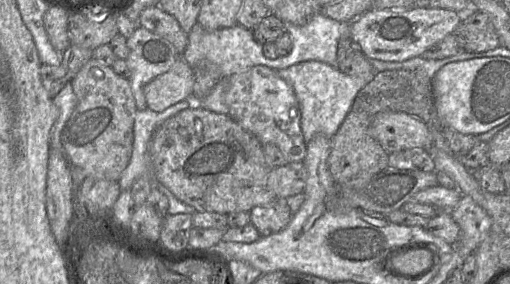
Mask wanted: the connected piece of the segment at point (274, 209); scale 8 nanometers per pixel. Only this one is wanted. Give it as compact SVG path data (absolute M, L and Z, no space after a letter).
M278 199L270 205L254 207L250 212L250 223L261 237L267 237L283 230L292 219L292 212L285 199Z

